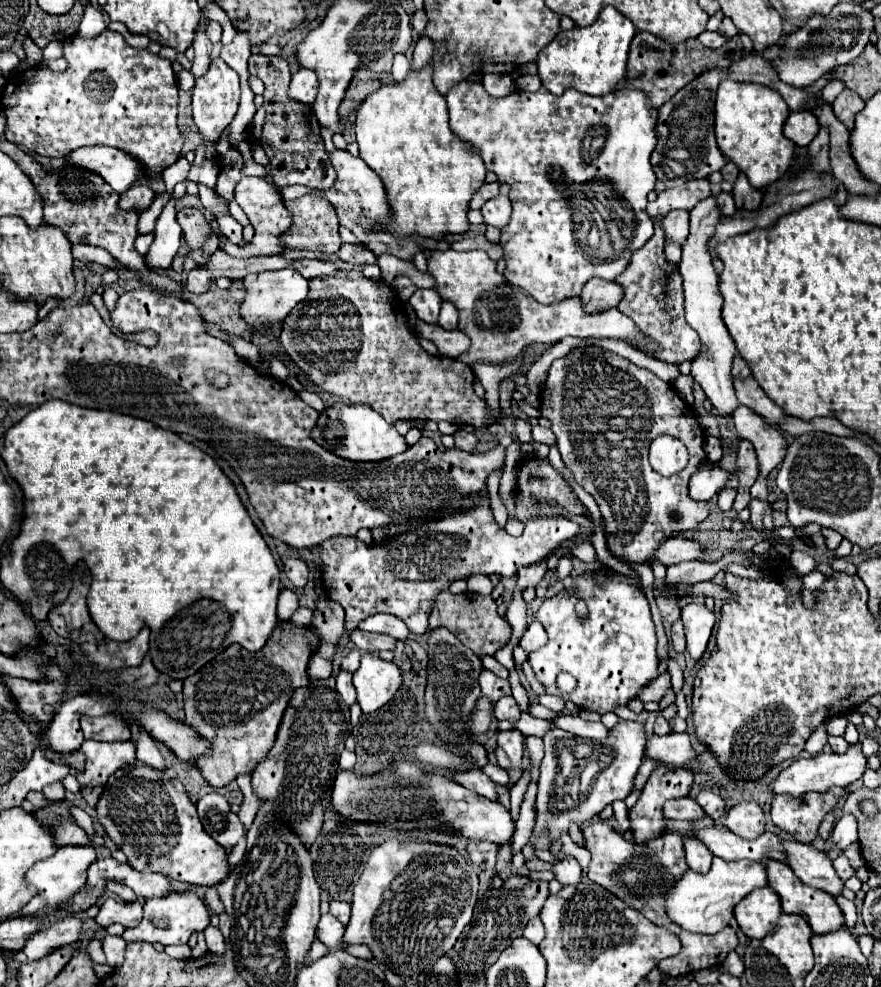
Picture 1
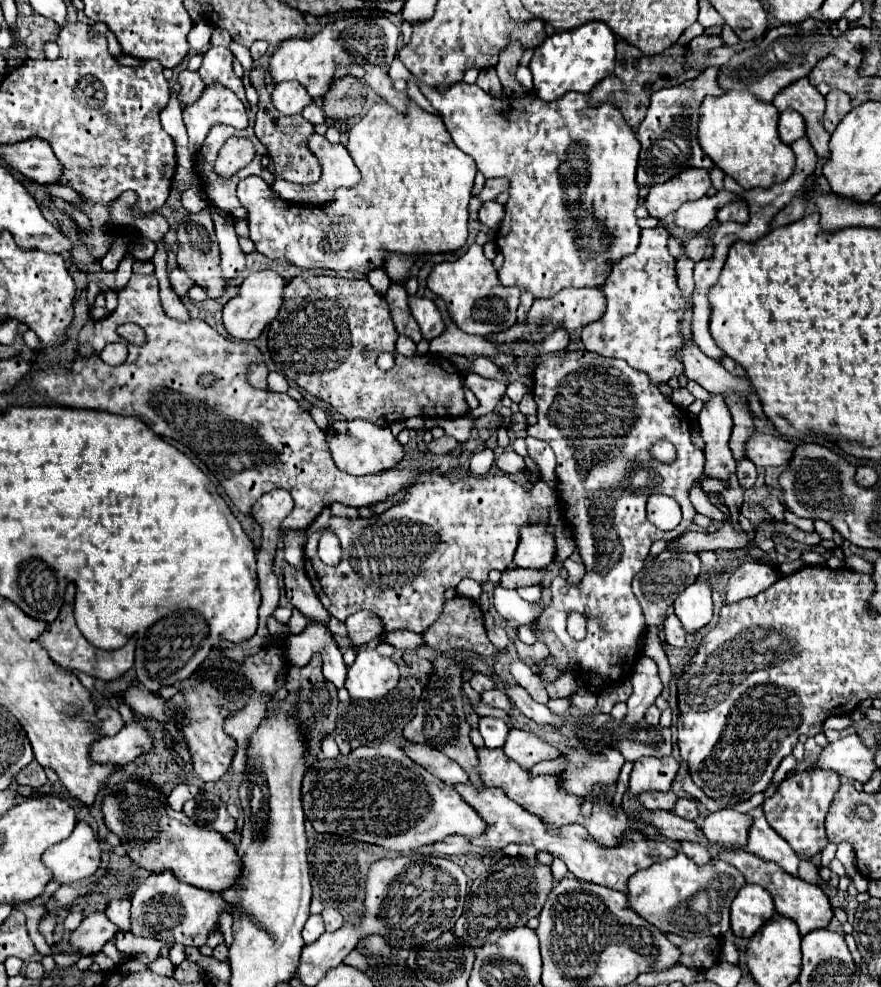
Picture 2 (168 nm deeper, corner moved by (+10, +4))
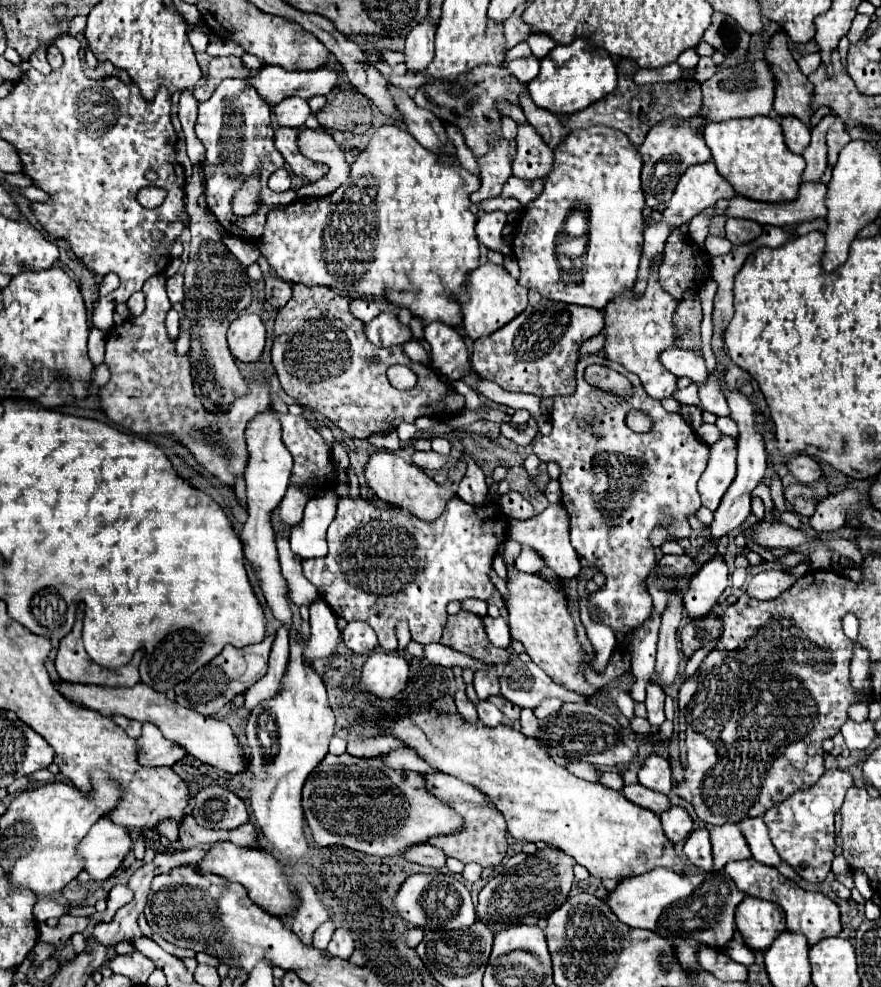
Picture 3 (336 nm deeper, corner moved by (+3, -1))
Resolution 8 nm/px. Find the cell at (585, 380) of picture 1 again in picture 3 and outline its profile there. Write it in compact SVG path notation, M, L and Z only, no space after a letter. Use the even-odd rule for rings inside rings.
M595 353L579 361L577 365L577 393L571 397L555 397L555 405L551 411L551 423L553 431L549 437L539 437L533 443L533 453L543 461L543 463L557 463L561 469L559 483L563 487L563 497L561 503L569 511L571 517L571 545L577 551L579 557L587 559L591 565L595 565L601 573L607 575L607 583L591 595L589 607L599 607L601 609L601 619L595 619L599 623L611 625L613 631L621 631L625 627L635 629L643 625L643 621L651 615L653 601L651 595L641 587L645 577L653 571L655 567L655 549L649 541L649 533L655 527L667 527L669 533L673 533L677 539L689 537L689 523L687 517L695 515L697 509L701 507L701 499L697 493L697 481L701 473L707 467L709 461L709 447L703 445L695 431L677 415L677 413L667 413L661 405L661 401L649 397L643 391L643 385L635 373L629 373L621 365L609 361L607 357ZM589 365L605 365L615 369L617 373L623 373L635 389L635 395L631 399L621 399L611 393L603 393L601 389L591 387L583 379L583 371ZM631 409L645 411L655 425L651 427L649 433L633 433L625 425L625 417Z

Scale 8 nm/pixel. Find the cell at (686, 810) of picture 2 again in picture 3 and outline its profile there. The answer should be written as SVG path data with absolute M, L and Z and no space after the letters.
M671 807L669 811L661 813L659 817L661 817L665 837L673 845L683 841L693 831L693 821L691 821L691 817L687 815L687 811L683 807Z

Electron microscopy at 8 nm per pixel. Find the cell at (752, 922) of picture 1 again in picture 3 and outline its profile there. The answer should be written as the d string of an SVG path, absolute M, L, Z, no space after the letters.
M745 897L739 903L735 923L743 941L755 951L769 949L775 937L785 931L783 909L771 901L755 897Z

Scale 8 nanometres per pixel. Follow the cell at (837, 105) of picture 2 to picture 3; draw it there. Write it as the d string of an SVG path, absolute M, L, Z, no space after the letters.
M835 121L833 127L827 131L827 147L829 147L829 163L833 165L837 161L839 151L851 141L849 133L845 131L845 123L843 121Z

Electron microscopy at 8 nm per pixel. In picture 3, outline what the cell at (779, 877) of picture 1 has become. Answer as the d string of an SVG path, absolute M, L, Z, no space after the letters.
M747 859L747 861L733 861L725 867L725 873L737 883L737 887L751 897L759 897L759 899L767 899L777 903L787 917L787 931L793 933L803 933L809 941L809 945L817 945L817 941L827 939L827 937L835 937L841 933L841 919L839 919L839 907L837 903L833 903L827 895L823 893L813 893L813 891L803 891L801 887L797 887L793 881L785 879L775 867L767 867L767 865L759 865L755 859Z

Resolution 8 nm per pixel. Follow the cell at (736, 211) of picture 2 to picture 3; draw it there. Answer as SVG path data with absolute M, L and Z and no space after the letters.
M729 219L727 221L727 239L733 245L745 245L751 243L753 239L757 239L761 235L761 225L755 221L747 221L747 219Z

